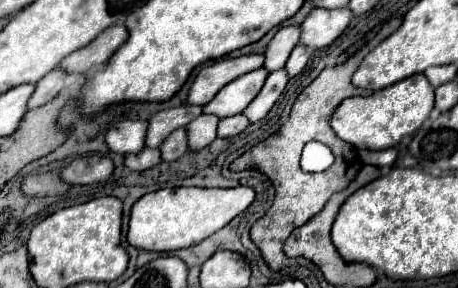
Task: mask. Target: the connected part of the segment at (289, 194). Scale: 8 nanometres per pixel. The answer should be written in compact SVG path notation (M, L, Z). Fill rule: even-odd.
M383 30L379 36L375 36L365 48L361 48L355 56L351 56L345 64L341 66L335 66L335 68L325 68L295 100L293 104L293 110L291 110L291 116L289 120L279 128L279 132L275 132L273 136L269 136L267 140L259 142L257 146L253 146L251 150L247 150L243 156L235 158L229 166L231 172L237 172L237 170L249 170L249 168L255 168L263 174L269 176L269 180L273 182L275 186L275 200L273 200L273 206L269 208L269 212L259 218L253 226L251 226L251 240L257 244L257 248L261 250L261 256L263 260L267 262L267 266L271 270L283 270L287 266L291 266L291 258L285 256L283 252L283 244L285 240L289 238L289 234L297 228L297 226L303 226L311 216L315 216L317 212L321 212L321 208L325 206L325 202L335 194L335 192L341 192L349 186L349 182L357 176L359 168L361 168L361 162L357 158L357 154L353 152L353 146L343 142L331 128L331 116L333 112L337 110L337 106L345 100L345 98L351 98L351 96L369 96L371 92L369 90L361 90L361 88L355 88L351 84L351 76L353 72L359 68L359 64L363 62L363 58L367 56L367 52L371 48L375 48L377 42L383 40ZM311 140L319 140L319 142L325 142L331 152L335 154L335 162L331 168L327 168L325 172L321 174L307 174L301 170L299 166L299 156L301 156L301 150L307 142Z

